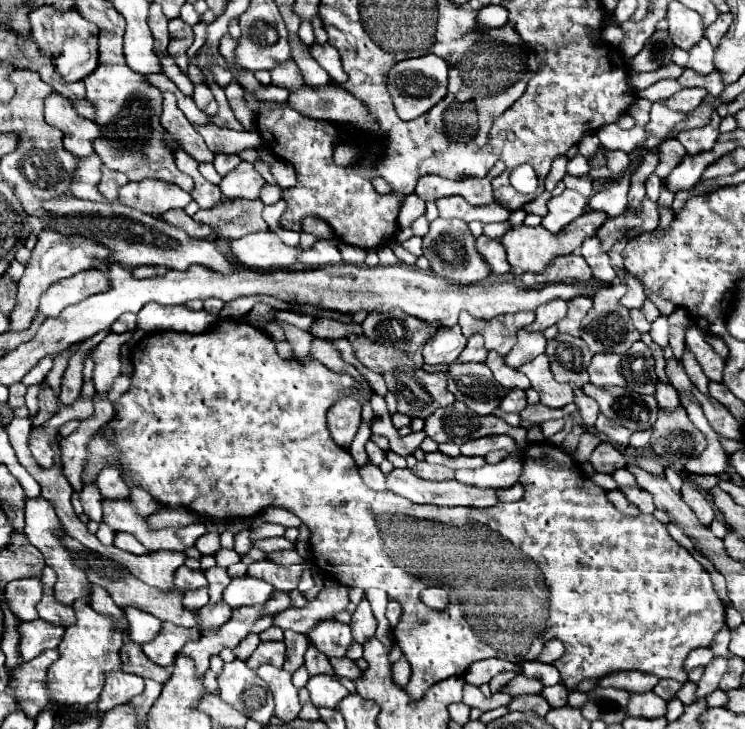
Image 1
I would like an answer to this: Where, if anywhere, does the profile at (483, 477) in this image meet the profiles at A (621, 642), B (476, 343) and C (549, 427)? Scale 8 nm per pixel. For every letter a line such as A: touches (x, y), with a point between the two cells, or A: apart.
A: touches (522, 468)
B: apart
C: apart

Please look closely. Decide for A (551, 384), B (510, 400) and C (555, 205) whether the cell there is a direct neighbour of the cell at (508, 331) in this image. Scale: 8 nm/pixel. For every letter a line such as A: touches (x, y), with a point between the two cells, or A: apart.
A: apart
B: apart
C: apart

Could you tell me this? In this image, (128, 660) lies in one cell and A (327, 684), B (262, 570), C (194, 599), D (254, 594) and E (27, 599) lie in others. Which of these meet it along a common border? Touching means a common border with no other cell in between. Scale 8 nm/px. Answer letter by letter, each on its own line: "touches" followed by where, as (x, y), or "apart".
A: apart
B: apart
C: apart
D: apart
E: apart

